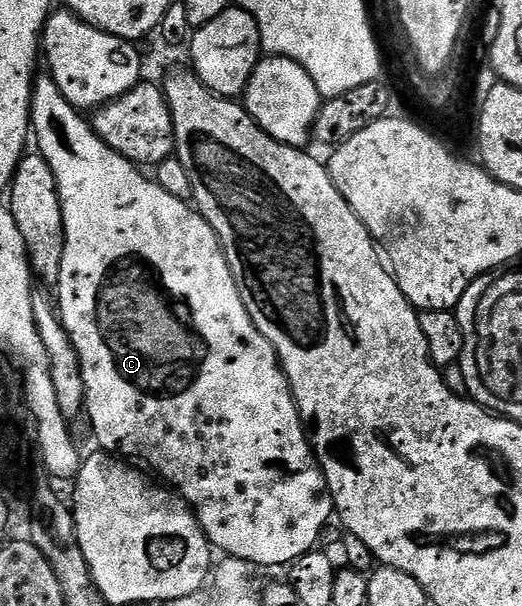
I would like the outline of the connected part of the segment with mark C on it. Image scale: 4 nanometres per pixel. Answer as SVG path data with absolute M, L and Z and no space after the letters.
M40 75L35 78L32 87L30 133L34 138L34 145L36 141L35 148L46 159L46 163L50 163L50 171L54 171L54 179L58 183L64 224L58 312L60 322L72 340L72 346L80 360L84 407L86 417L92 420L92 433L100 444L97 446L105 453L119 455L129 462L139 463L145 470L155 474L161 482L175 487L184 498L184 502L196 514L202 531L208 536L208 542L219 552L221 549L221 554L247 561L252 567L291 566L292 562L297 561L302 555L317 548L319 541L316 540L323 535L328 520L333 520L334 517L332 496L324 472L316 462L316 454L312 452L310 438L300 420L300 412L296 410L296 400L292 397L292 389L288 386L288 379L280 367L280 358L277 357L274 347L260 334L258 327L254 327L238 295L234 275L226 263L226 255L222 251L220 240L216 238L216 232L189 202L170 195L170 191L163 189L159 181L149 174L148 178L143 168L137 167L121 153L110 148L96 134L89 118L81 110L75 109L66 99L66 95L62 95L62 91L58 91L51 76Z

